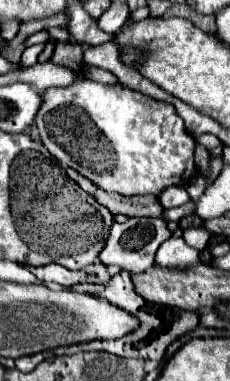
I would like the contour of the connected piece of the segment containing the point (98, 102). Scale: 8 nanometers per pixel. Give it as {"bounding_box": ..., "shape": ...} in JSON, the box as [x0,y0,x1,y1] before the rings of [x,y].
{"bounding_box":[36,79,196,197],"shape":[[[80,79],[72,87],[48,89],[42,93],[44,103],[36,115],[36,127],[44,147],[62,165],[72,167],[86,179],[90,179],[98,189],[108,193],[118,193],[126,197],[134,195],[154,195],[168,187],[182,187],[196,175],[194,165],[194,137],[186,131],[182,117],[176,113],[174,105],[150,99],[142,93],[130,91],[122,85],[110,87],[94,83],[90,79]]]}

